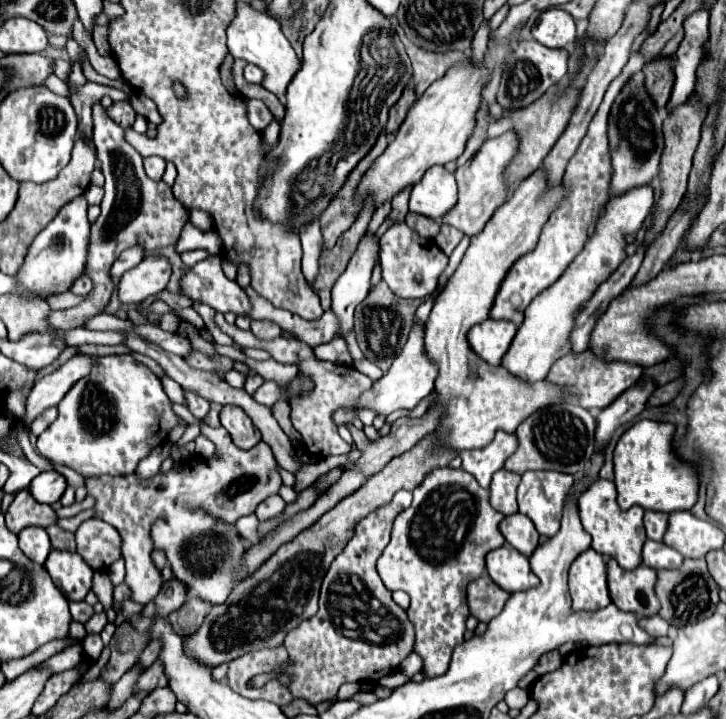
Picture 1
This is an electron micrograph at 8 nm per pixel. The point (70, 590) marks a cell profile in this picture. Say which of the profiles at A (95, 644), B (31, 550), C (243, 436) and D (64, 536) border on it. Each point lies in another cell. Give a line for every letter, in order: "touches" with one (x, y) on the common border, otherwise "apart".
A: apart
B: touches (47, 556)
C: apart
D: touches (64, 549)

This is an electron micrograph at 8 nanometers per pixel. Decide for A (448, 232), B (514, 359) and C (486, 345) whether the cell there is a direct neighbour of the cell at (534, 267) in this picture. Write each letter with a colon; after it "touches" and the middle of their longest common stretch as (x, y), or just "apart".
A: apart
B: touches (568, 265)
C: touches (504, 319)

